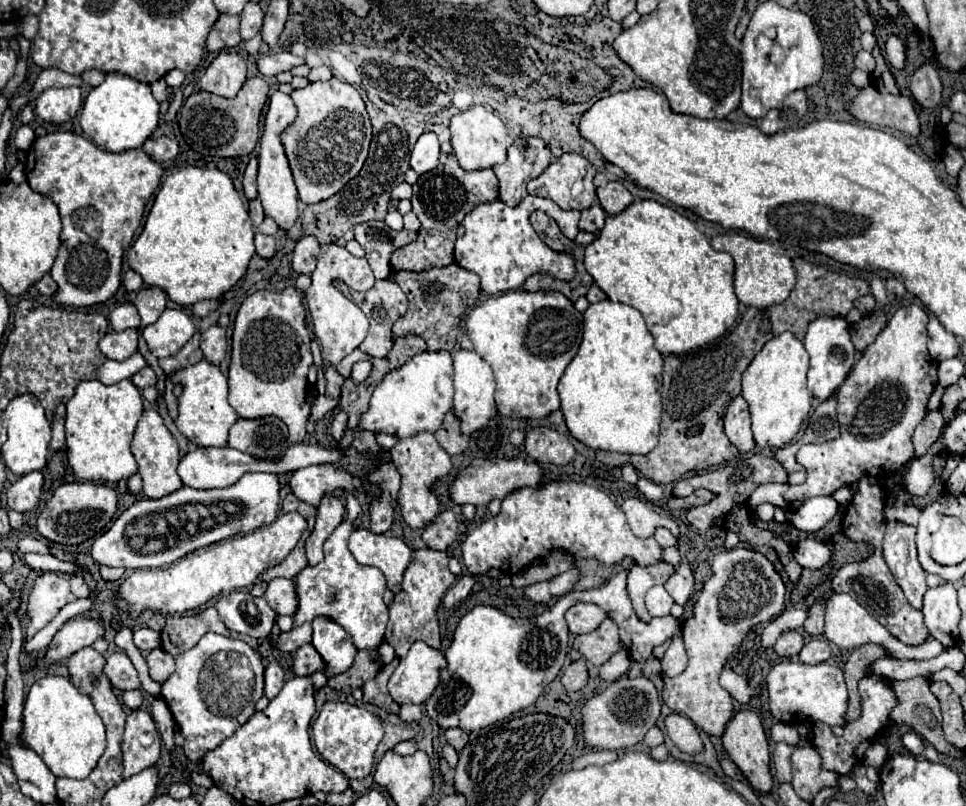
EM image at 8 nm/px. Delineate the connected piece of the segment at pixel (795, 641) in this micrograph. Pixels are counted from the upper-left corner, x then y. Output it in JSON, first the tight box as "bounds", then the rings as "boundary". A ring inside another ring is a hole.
{"bounds":[775,630,803,658],"boundary":[[[789,630],[789,632],[783,632],[779,636],[779,640],[775,642],[775,652],[783,658],[791,658],[791,656],[797,656],[803,648],[803,634],[797,632],[797,630]]]}

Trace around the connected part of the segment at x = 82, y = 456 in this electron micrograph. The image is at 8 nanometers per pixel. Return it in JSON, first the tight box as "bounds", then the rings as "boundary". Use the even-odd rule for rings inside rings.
{"bounds":[67,380,143,482],"boundary":[[[85,380],[67,402],[67,460],[77,480],[119,482],[137,472],[137,462],[129,450],[137,422],[143,414],[143,396],[131,380],[105,386],[99,380]]]}

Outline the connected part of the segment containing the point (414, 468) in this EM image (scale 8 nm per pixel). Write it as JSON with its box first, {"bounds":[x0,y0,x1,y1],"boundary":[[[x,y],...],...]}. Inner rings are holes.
{"bounds":[391,432,451,530],"boundary":[[[417,432],[409,438],[399,440],[391,450],[391,460],[397,466],[399,474],[401,474],[401,488],[399,488],[399,496],[397,496],[397,504],[401,508],[401,516],[407,522],[409,528],[417,530],[417,528],[425,528],[427,524],[431,524],[435,520],[435,516],[439,514],[439,496],[433,494],[433,484],[439,478],[445,478],[451,468],[451,456],[439,446],[439,442],[435,440],[435,436],[431,432]]]}

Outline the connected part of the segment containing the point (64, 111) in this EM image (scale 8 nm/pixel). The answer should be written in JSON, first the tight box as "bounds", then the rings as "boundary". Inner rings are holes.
{"bounds":[35,88,81,126],"boundary":[[[49,88],[35,100],[35,114],[55,126],[75,118],[81,106],[81,90],[71,88]]]}

